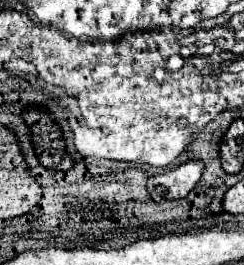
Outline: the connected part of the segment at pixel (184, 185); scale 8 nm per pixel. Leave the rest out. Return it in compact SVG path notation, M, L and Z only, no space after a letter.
M189 160L175 170L151 176L147 180L147 192L155 202L181 200L195 188L195 184L201 178L201 172L203 172L203 162Z

